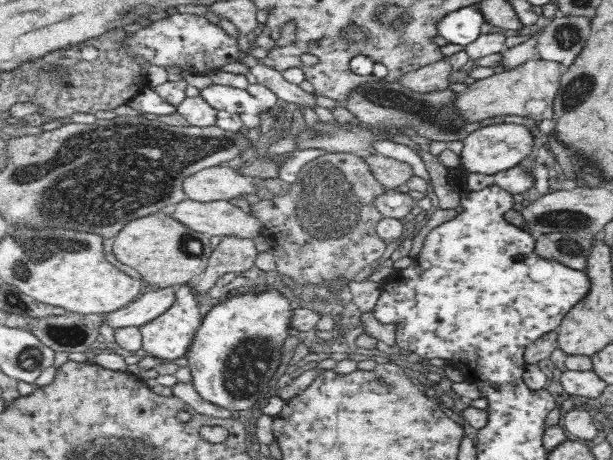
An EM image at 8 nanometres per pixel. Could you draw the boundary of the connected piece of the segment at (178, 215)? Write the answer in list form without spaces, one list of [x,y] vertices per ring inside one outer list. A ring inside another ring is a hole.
[[[187,199],[174,205],[172,218],[194,232],[219,236],[236,236],[252,239],[262,235],[263,225],[254,215],[244,213],[243,209],[229,201],[210,201],[201,203]]]

